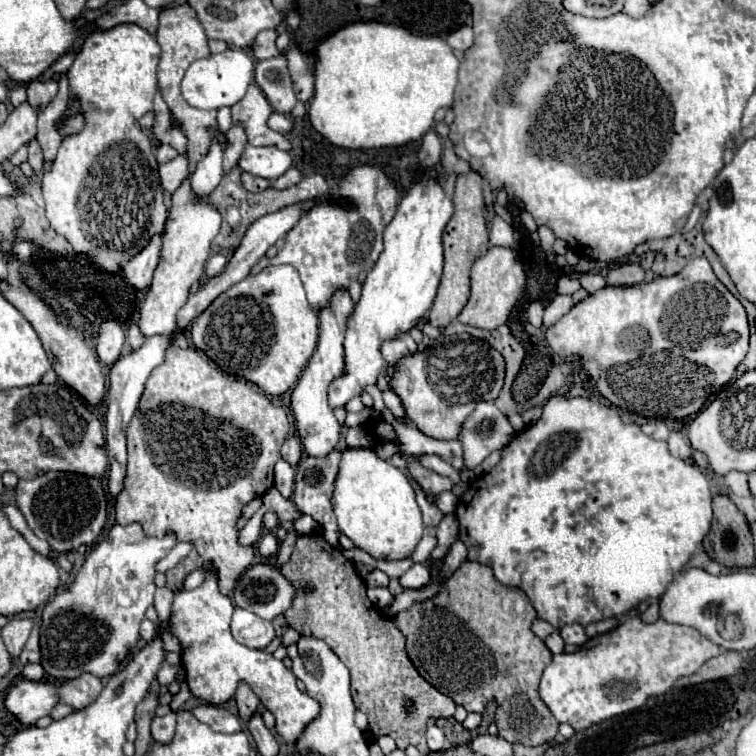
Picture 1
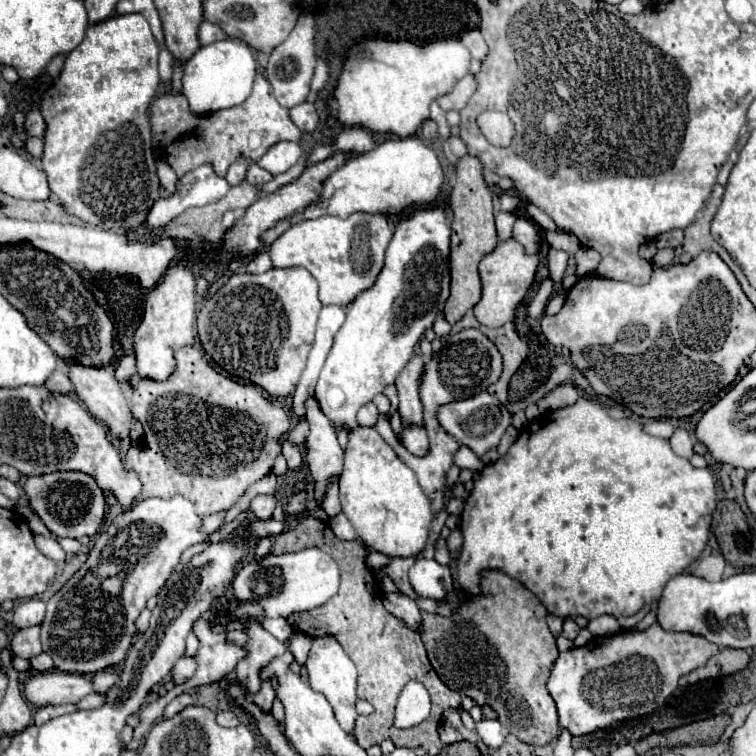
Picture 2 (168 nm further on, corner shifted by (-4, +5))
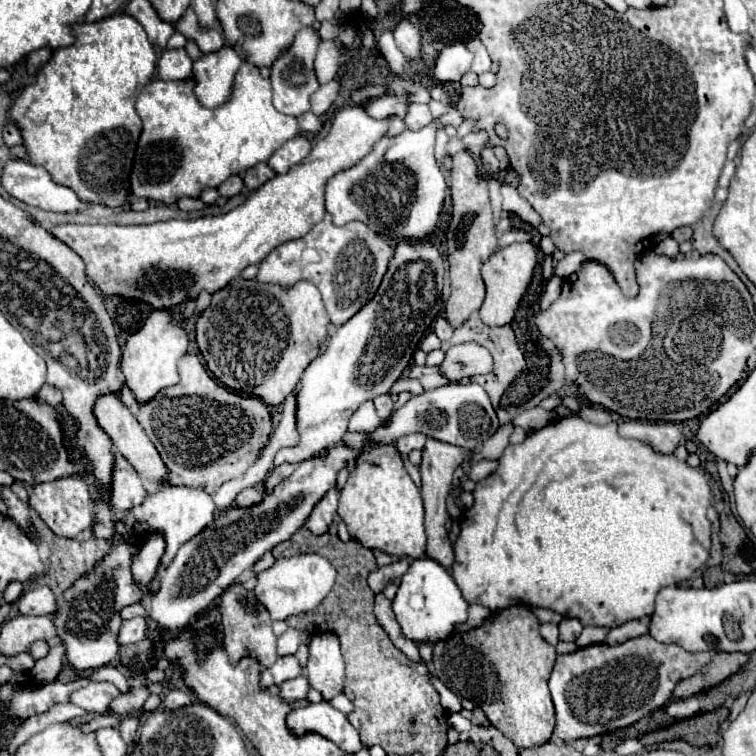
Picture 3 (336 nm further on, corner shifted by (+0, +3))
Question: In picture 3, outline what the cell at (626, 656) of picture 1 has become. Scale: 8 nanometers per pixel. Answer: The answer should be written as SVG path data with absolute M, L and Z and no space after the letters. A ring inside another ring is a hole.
M642 635L636 639L628 639L620 645L588 645L568 655L558 655L556 665L550 675L550 693L554 697L556 707L556 729L554 735L562 741L574 741L582 737L596 737L606 731L614 731L620 727L628 727L642 717L650 715L654 709L668 703L672 697L672 691L680 679L686 679L700 671L704 665L708 665L712 659L710 651L686 651L680 645L666 645L658 643L650 635Z

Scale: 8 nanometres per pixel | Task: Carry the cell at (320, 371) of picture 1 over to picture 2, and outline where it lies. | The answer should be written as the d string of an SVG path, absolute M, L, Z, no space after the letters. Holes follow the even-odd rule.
M316 399L306 401L306 417L310 423L308 435L308 469L314 481L314 501L320 505L326 497L328 481L340 477L344 451L338 445L336 431L328 417L320 411Z

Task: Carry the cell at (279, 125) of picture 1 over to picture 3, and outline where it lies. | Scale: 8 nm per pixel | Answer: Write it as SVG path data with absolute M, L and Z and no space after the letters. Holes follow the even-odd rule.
M306 111L306 113L302 113L302 115L298 117L298 125L300 125L302 131L314 133L314 131L318 131L318 129L322 127L322 121L320 121L312 111Z

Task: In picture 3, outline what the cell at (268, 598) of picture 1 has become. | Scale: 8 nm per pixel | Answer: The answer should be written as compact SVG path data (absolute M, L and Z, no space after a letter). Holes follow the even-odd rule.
M302 553L296 557L278 559L270 569L258 573L256 581L258 583L254 587L254 595L268 609L270 619L278 621L278 619L286 619L290 615L298 615L298 613L316 609L326 599L326 595L332 591L332 587L336 583L336 569L322 555Z

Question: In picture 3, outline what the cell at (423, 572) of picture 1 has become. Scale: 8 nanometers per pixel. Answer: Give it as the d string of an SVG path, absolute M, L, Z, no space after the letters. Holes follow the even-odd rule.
M420 557L410 563L410 569L404 573L398 593L392 601L394 615L402 627L402 633L412 641L436 643L436 639L446 639L456 623L464 623L468 613L468 603L464 601L458 585L452 575L434 559Z

